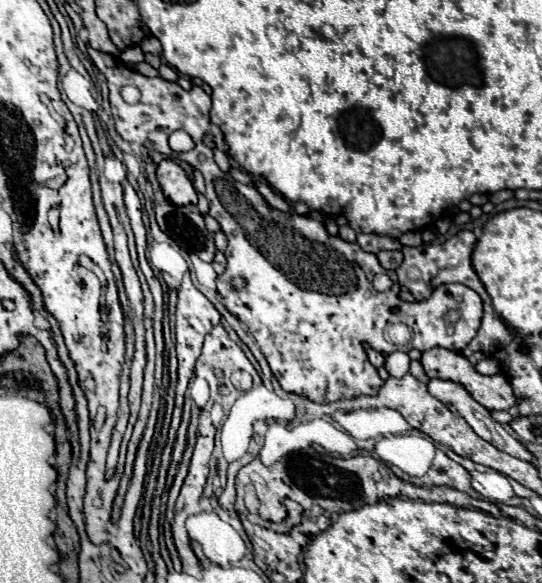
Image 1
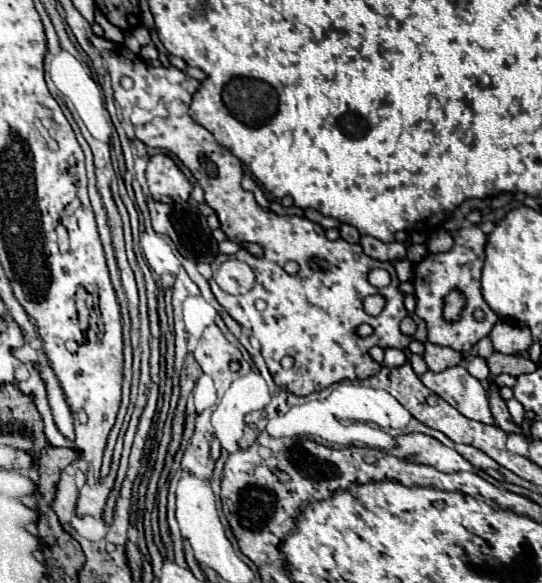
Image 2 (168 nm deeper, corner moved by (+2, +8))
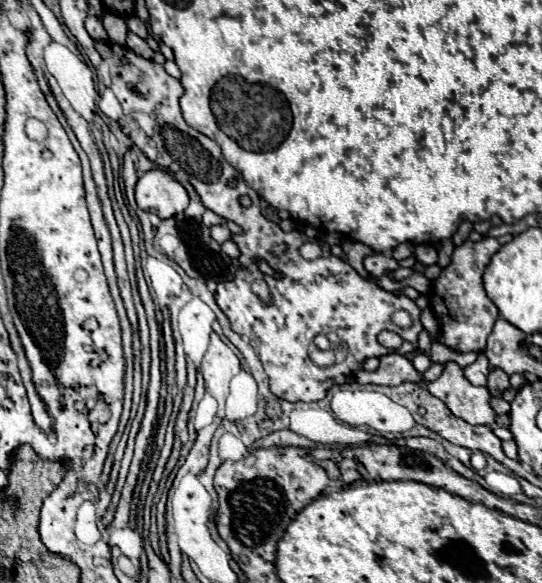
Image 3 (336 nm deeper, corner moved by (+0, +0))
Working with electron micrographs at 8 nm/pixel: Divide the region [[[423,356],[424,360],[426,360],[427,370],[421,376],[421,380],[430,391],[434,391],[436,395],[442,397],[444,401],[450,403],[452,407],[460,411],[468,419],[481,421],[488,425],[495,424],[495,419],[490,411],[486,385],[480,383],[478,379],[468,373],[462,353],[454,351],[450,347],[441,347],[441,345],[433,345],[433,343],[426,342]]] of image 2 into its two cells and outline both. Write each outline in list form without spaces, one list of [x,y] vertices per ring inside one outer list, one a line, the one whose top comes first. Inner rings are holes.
[[[426,342],[423,352],[424,360],[426,360],[427,370],[444,371],[448,367],[455,367],[464,363],[465,358],[462,353],[450,349],[450,347],[441,347],[441,345],[433,345]]]
[[[464,363],[439,372],[426,370],[421,380],[430,391],[434,391],[468,419],[495,424],[486,385],[470,375]]]

